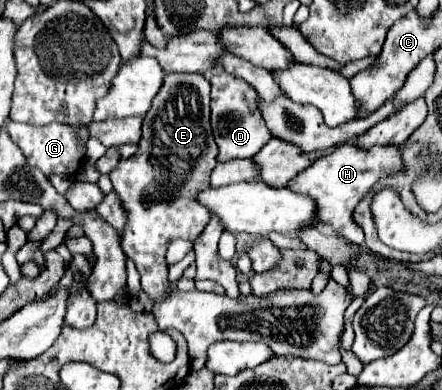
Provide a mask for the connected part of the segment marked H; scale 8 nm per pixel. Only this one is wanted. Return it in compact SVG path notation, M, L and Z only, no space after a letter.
M342 145L342 147L336 147L332 153L318 157L312 165L302 169L296 177L292 177L286 183L286 189L298 195L308 195L316 205L316 219L320 223L334 227L334 231L340 233L346 241L362 245L364 231L355 222L352 211L356 203L370 191L370 187L380 177L386 177L400 167L402 167L402 159L400 159L398 147L374 147L370 151L362 151L354 145Z

